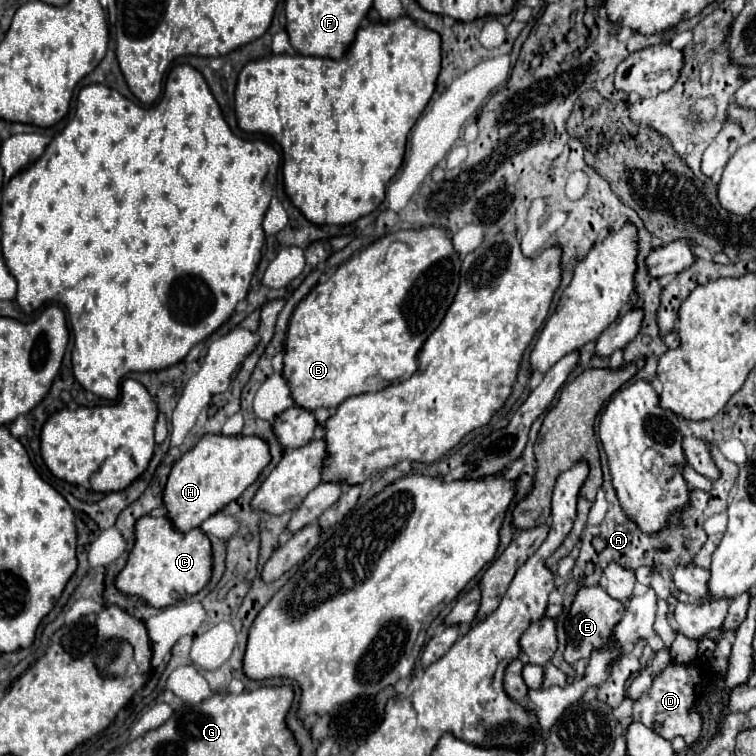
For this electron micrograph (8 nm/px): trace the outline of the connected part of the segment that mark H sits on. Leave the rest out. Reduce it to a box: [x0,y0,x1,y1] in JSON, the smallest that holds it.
[163,434,271,530]

